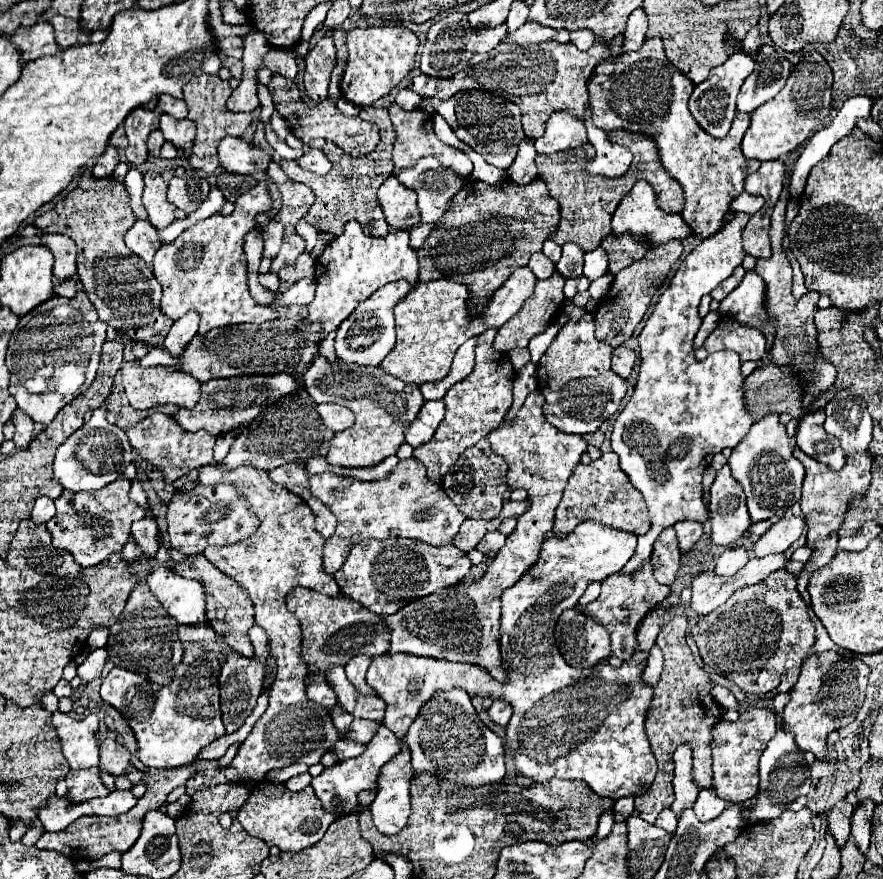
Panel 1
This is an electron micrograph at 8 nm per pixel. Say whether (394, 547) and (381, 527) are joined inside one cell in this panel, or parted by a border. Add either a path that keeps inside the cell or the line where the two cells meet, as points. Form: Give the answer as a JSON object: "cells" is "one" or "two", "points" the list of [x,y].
{"cells":"two","points":[[342,567],[349,556],[349,551],[356,544],[370,538],[404,537],[413,538],[415,541],[427,542],[432,544],[432,546],[449,544]]}

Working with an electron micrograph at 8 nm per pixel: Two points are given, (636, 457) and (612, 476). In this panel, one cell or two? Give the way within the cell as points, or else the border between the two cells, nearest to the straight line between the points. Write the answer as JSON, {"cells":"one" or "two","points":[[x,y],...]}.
{"cells":"two","points":[[612,451],[618,455],[620,468],[626,473],[630,482],[640,490],[649,510],[651,528],[647,534],[637,537]]}

